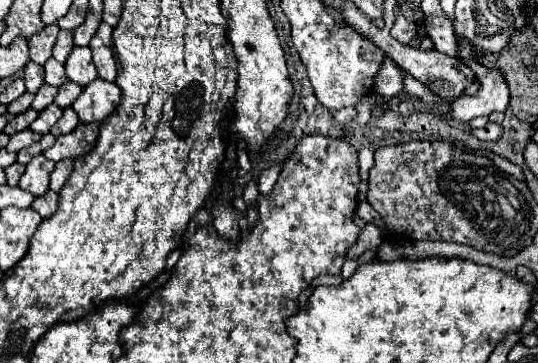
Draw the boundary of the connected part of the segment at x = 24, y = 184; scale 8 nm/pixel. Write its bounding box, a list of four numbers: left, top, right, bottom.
[19,154,55,196]

